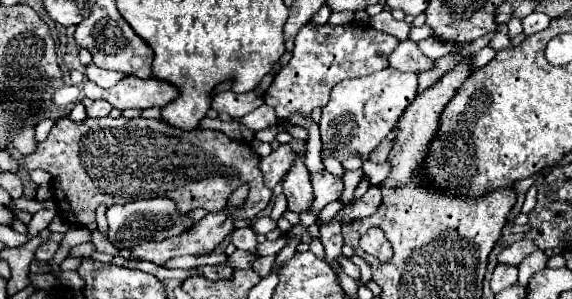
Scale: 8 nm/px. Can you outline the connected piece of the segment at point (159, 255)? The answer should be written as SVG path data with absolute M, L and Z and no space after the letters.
M242 184L240 188L236 188L236 192L232 192L232 196L228 198L228 208L224 208L224 212L208 212L192 230L178 234L174 238L168 238L162 242L142 242L132 248L132 254L140 260L150 260L158 266L162 266L166 260L170 260L174 256L182 256L182 254L210 254L234 230L232 214L236 212L236 208L240 208L240 204L244 204L244 196L248 196L248 184Z

